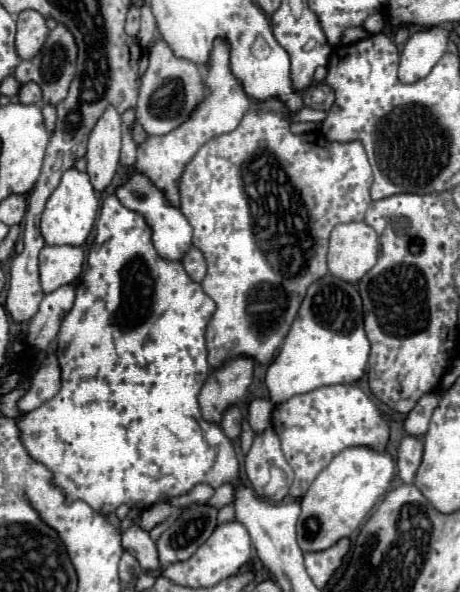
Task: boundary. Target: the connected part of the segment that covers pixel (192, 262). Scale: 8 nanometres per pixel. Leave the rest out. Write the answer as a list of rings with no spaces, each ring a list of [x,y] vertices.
[[[196,248],[188,250],[188,254],[182,258],[182,262],[184,262],[186,272],[192,276],[192,280],[200,282],[206,276],[206,260],[200,250],[196,250]]]

